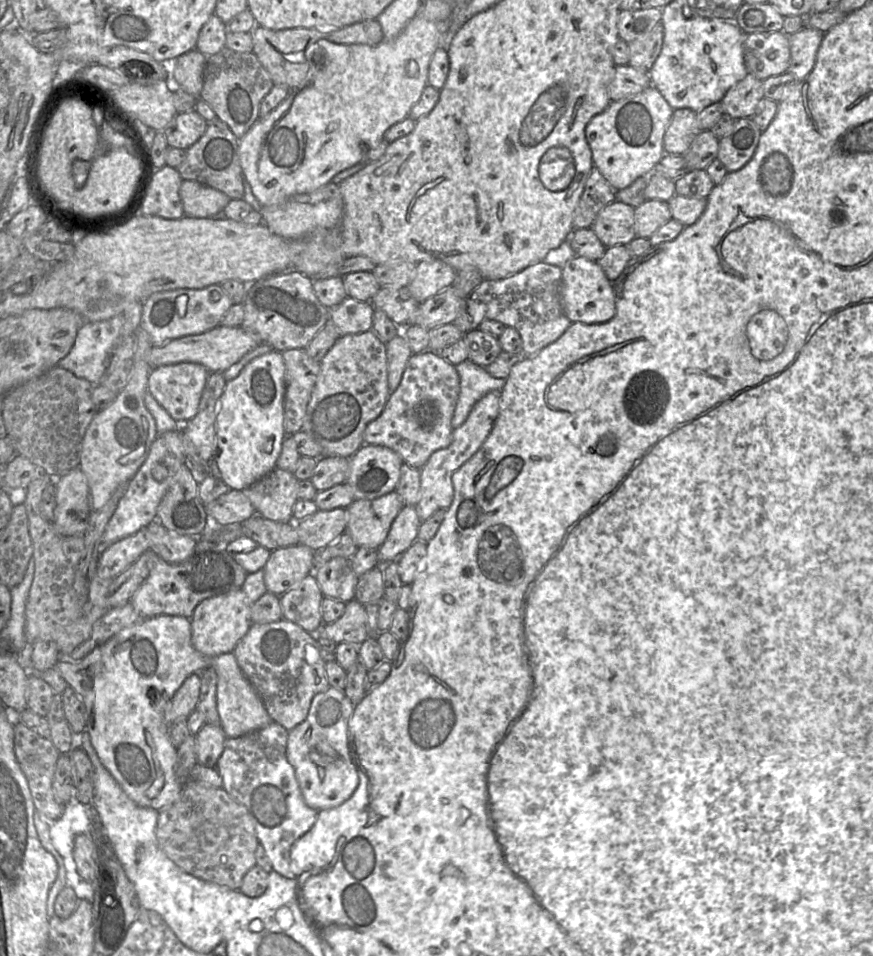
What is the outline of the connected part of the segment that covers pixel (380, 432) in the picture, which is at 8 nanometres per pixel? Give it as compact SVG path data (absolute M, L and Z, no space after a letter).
M426 350L421 353L412 353L399 386L390 393L382 413L366 426L363 433L364 443L387 447L397 453L404 463L421 469L434 452L446 448L452 440L454 429L451 421L459 391L460 382L455 366L442 358L439 352Z

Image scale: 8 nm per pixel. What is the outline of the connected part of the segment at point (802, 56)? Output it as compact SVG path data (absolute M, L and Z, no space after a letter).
M804 26L794 34L788 35L790 47L790 63L787 72L799 80L805 79L812 71L816 55L821 44L823 33Z

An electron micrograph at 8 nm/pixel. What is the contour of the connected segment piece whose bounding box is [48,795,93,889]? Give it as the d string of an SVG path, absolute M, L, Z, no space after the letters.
M73 795L64 806L62 816L48 822L52 844L64 861L66 884L73 889L85 881L77 872L73 851L76 837L90 832L90 805L93 804L83 804Z

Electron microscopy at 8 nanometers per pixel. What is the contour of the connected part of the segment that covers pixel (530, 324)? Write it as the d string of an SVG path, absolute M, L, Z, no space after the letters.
M540 261L506 278L497 280L484 279L466 299L464 307L452 323L463 333L467 333L477 329L483 320L499 321L519 332L522 339L523 358L525 356L534 356L561 337L571 324L571 321L563 312L561 278L562 269L560 267Z

